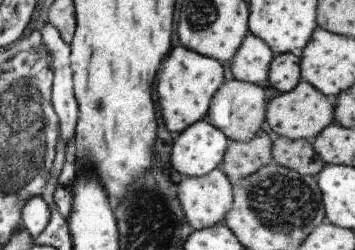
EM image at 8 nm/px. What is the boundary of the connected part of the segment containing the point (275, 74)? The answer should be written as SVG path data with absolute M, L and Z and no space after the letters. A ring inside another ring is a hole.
M297 52L275 54L268 64L266 85L278 93L290 91L301 79Z

